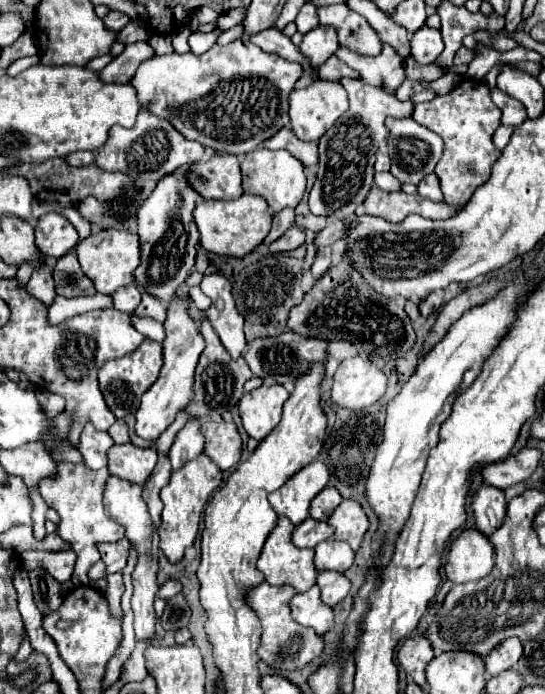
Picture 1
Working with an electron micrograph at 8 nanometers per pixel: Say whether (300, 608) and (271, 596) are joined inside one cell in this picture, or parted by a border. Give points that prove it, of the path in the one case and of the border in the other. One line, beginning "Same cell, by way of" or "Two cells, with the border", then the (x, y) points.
Two cells, with the border (298, 592), (289, 601), (291, 617), (298, 624), (314, 629), (314, 632), (321, 636)

